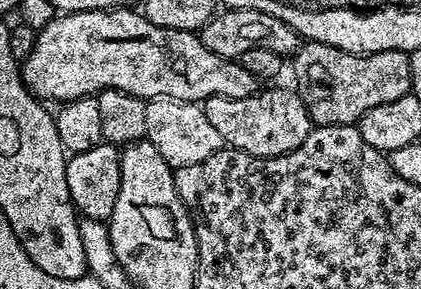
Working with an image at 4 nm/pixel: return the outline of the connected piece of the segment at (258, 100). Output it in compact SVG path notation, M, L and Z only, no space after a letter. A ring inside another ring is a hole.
M277 87L274 91L258 90L251 97L228 99L226 95L213 95L204 100L207 121L215 125L219 137L223 137L230 147L238 147L256 155L259 159L270 159L276 155L285 155L289 151L299 149L303 141L307 141L309 132L315 124L309 118L305 102L296 90L284 91Z

